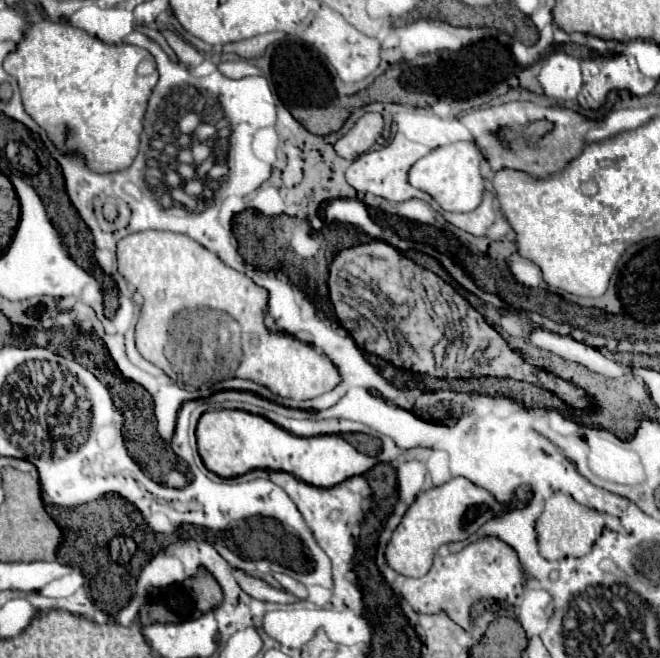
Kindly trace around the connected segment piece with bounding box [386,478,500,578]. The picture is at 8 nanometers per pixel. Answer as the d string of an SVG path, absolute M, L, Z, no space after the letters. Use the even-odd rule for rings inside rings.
M452 478L438 488L430 488L418 494L414 504L406 510L398 528L392 532L392 538L386 546L386 562L402 576L420 578L430 570L432 558L442 544L466 540L482 524L496 518L498 512L500 504L490 492L472 486L472 482L468 482L466 478Z

